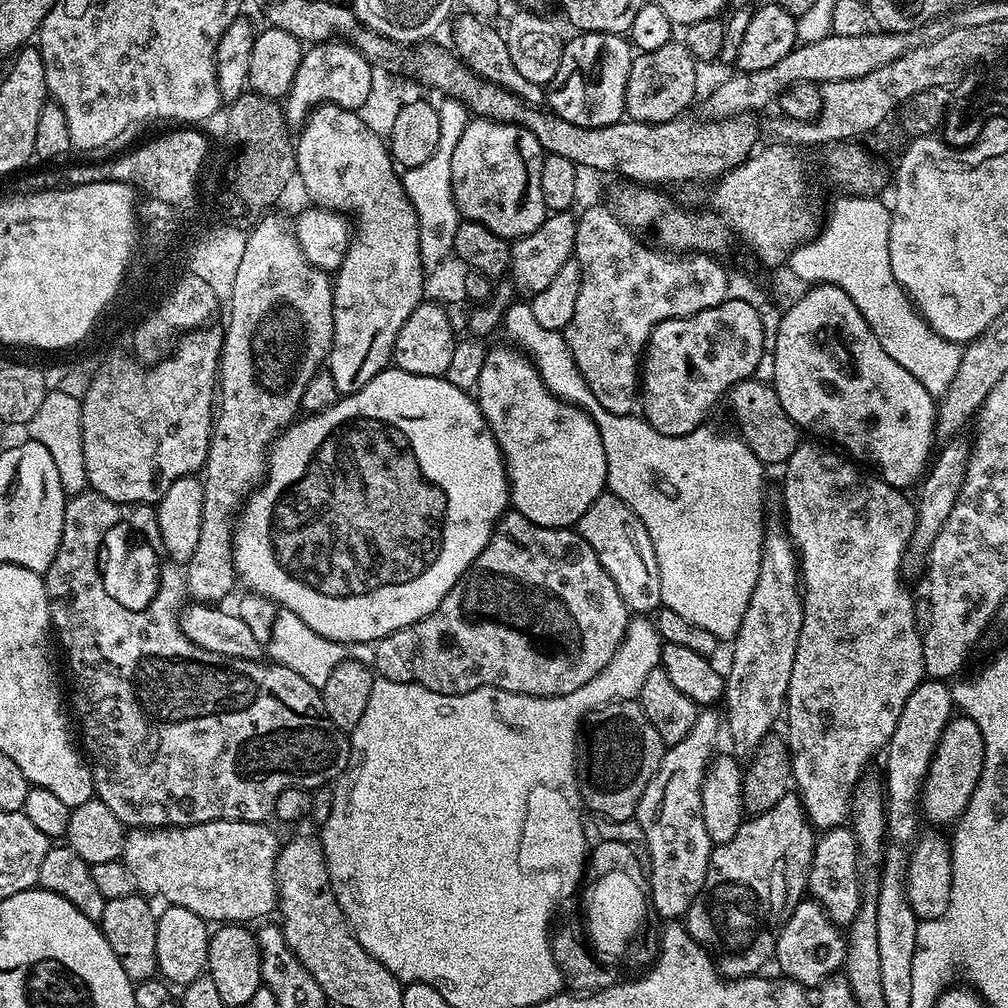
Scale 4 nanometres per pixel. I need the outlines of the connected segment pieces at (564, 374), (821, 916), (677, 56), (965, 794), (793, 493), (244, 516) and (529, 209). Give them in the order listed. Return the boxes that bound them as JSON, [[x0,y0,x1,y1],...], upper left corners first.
[[520,322,766,642],[774,898,848,990],[624,38,698,124],[920,714,984,825],[783,442,925,829],[232,366,510,646],[452,118,549,238]]

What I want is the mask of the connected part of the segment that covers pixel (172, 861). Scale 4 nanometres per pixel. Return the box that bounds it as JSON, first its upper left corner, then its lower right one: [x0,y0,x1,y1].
[122,820,282,922]

